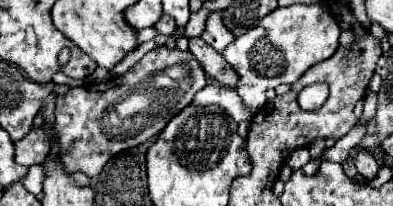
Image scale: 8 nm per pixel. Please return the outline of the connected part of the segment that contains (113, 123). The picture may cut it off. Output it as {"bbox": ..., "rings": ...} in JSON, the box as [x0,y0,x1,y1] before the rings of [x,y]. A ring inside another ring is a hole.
{"bbox":[56,45,206,177],"rings":[[[162,45],[162,47],[146,53],[122,77],[112,77],[110,81],[104,81],[98,87],[82,85],[82,87],[70,89],[66,95],[56,95],[56,131],[58,131],[58,139],[60,139],[60,157],[58,157],[60,163],[64,165],[64,169],[68,173],[82,171],[88,177],[98,175],[110,157],[114,157],[120,151],[142,145],[150,137],[158,135],[176,113],[180,113],[188,103],[192,103],[196,91],[202,89],[204,85],[206,85],[206,73],[190,51],[166,49],[166,45]],[[174,65],[182,65],[186,69],[186,77],[182,81],[174,81],[174,79],[166,77],[166,69],[174,67]]]}

